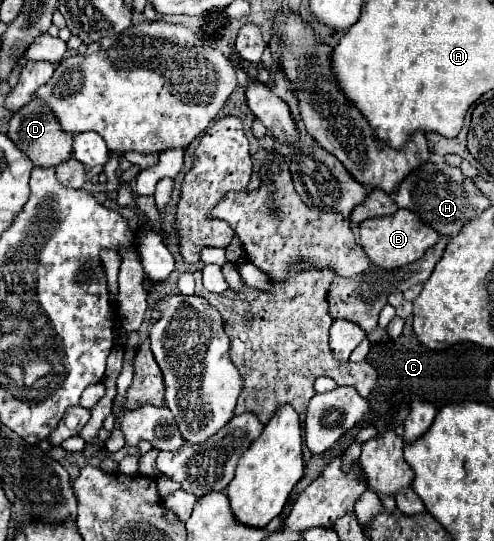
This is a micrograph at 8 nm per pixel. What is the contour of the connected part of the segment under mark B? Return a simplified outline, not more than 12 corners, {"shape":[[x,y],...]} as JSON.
{"shape":[[416,213],[360,223],[362,249],[382,269],[414,263],[440,235]]}

